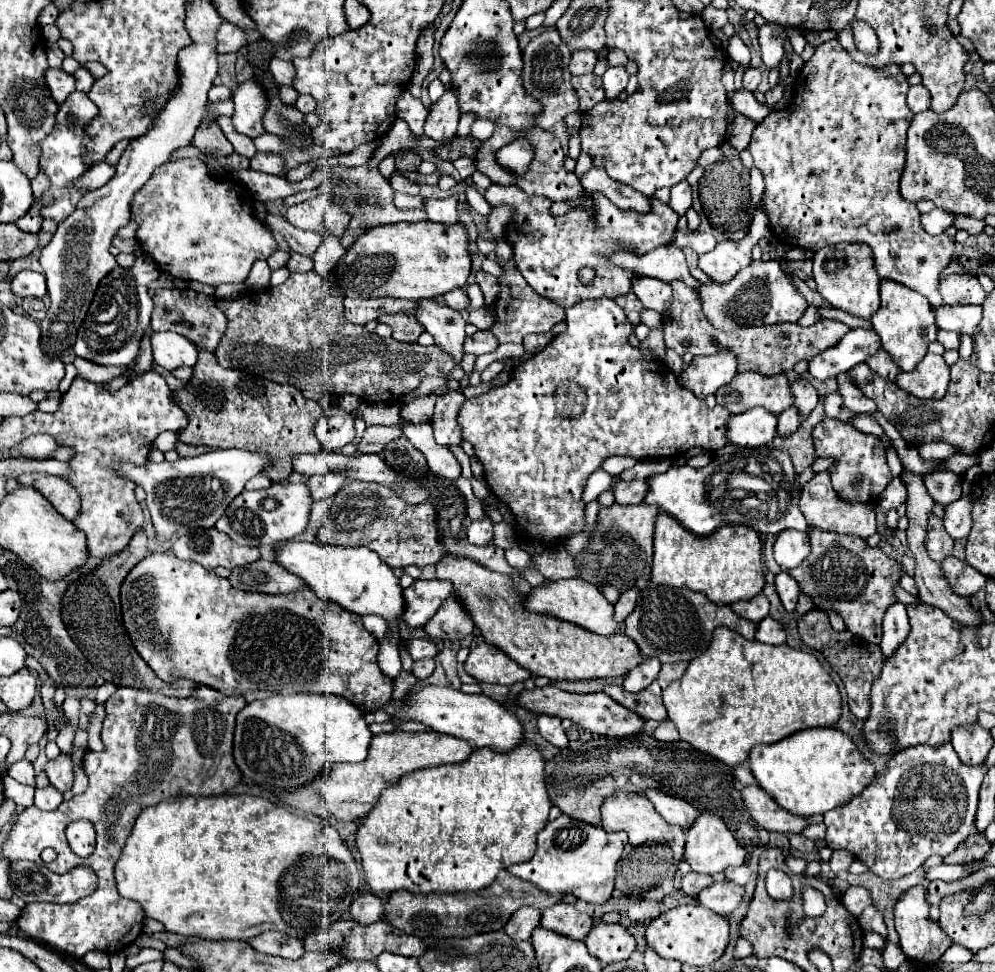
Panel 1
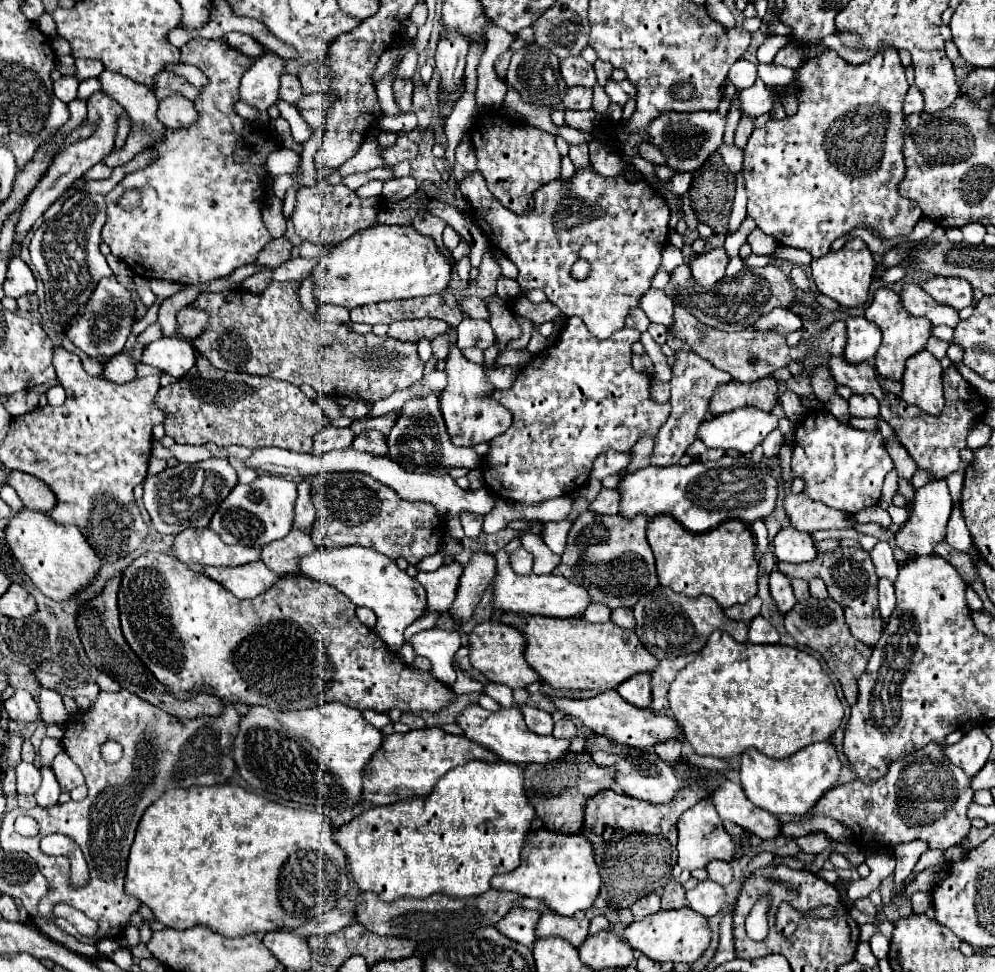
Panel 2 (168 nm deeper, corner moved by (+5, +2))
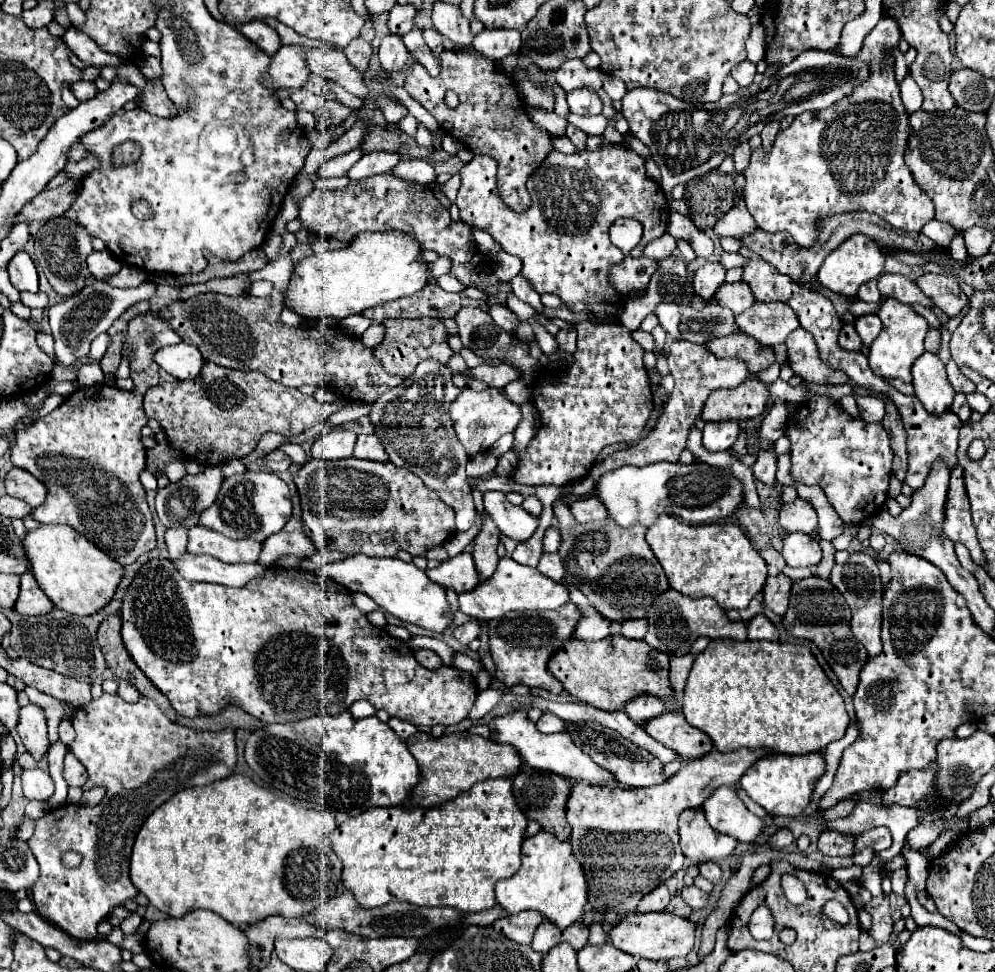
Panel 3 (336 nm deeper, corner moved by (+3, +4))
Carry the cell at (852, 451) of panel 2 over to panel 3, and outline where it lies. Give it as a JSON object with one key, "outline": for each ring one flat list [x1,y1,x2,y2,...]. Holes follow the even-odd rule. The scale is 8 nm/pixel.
{"outline":[[814,397,800,405,800,409,788,419,786,435,790,439,790,475,802,485,818,485,826,493,830,505,836,509,844,523,864,523,884,509,888,481,892,475,892,449,888,433,880,423,864,423,850,417,834,399]]}

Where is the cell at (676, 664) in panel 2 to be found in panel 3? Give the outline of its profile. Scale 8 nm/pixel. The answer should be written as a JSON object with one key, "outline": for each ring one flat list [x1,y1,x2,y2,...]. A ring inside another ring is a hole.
{"outline":[[686,653,682,657,672,657,670,659,670,683,672,683,672,687,678,695,684,693,686,679,688,679,688,673,692,669,694,659,696,659,694,653]]}

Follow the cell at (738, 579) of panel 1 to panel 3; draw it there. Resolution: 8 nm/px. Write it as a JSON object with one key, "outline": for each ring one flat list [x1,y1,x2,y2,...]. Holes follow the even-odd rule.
{"outline":[[660,515,646,531,646,543,662,565,672,589,688,597,712,597,722,609,744,609,762,591,768,567,744,531,734,523,688,525]]}

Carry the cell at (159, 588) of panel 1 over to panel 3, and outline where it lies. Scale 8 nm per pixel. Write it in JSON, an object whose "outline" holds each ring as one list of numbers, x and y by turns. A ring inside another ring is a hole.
{"outline":[[170,559,150,561,138,571,138,575,134,577,134,581,132,581,132,585,124,597,122,641,124,641,124,647,130,653,132,661,140,667,140,671,144,671,144,675,170,699,176,713,180,713,184,717,212,715,212,713,222,711,222,707,228,707,232,703,232,705,244,709,246,713,250,713,252,717,256,717,264,723,290,723,290,721,308,719,312,715,338,715,338,713,348,711,354,701,366,699,376,709,388,711,390,717,398,717,398,719,412,723,416,727,432,727,438,723,454,725,454,723,460,723,462,719,466,719,466,715,470,713,470,709,476,701,476,695,478,695,476,679,472,675,468,675,468,673,464,673,452,665,450,667,442,665,440,669,434,669,434,671,420,667,412,655,412,649,404,641,398,641,396,637,388,635,384,629,368,623,366,615,354,605,354,599,344,585,340,585,340,583,336,583,324,575,302,571,302,569,270,567,264,575,260,575,260,579,252,579,252,583,248,583,248,587,224,587,224,585,212,585,212,583,184,581]]}

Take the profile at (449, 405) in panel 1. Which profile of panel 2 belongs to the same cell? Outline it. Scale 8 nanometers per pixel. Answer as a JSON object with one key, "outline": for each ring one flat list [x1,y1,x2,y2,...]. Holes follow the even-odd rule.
{"outline":[[454,343,450,345,446,355,446,373,448,373,448,387,440,393,438,401,452,445,472,447,476,443,486,443,496,435,504,433,512,425,510,411,490,399,492,387,484,379,484,367,468,361]]}

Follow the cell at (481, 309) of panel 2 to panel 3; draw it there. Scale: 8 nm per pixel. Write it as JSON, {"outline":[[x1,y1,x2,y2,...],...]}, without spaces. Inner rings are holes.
{"outline":[[492,305,492,307,490,307,490,317,494,319,494,323,496,323,498,327,502,327,504,331,510,331,510,333,514,333,516,327,520,325,518,315,516,315,512,309,504,307,504,305]]}

